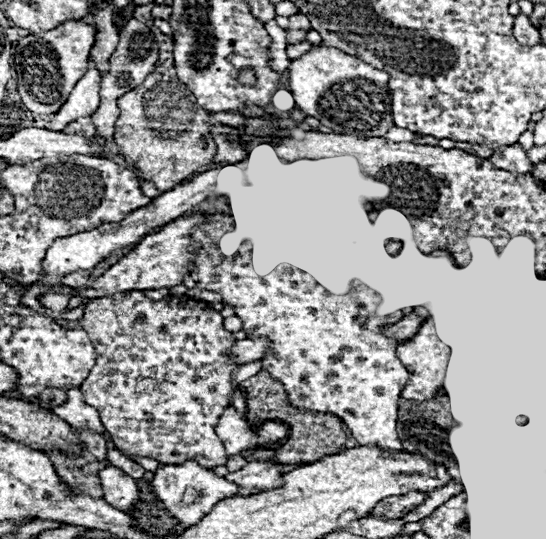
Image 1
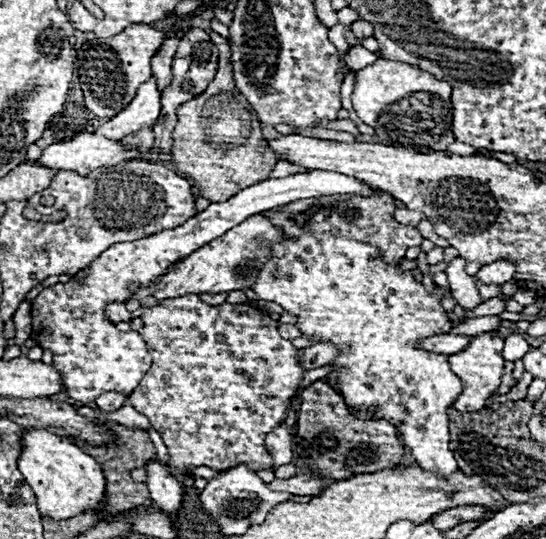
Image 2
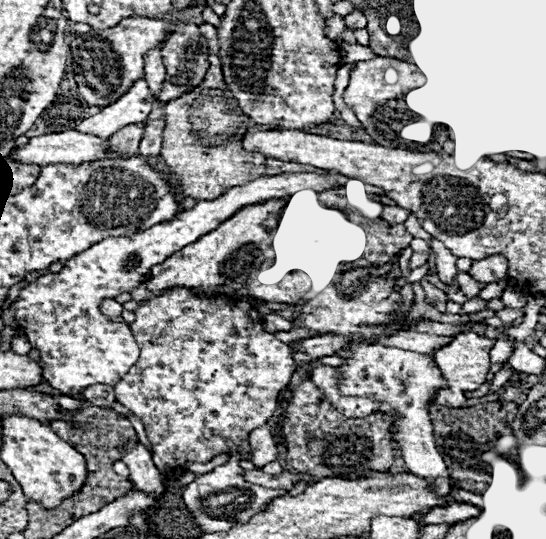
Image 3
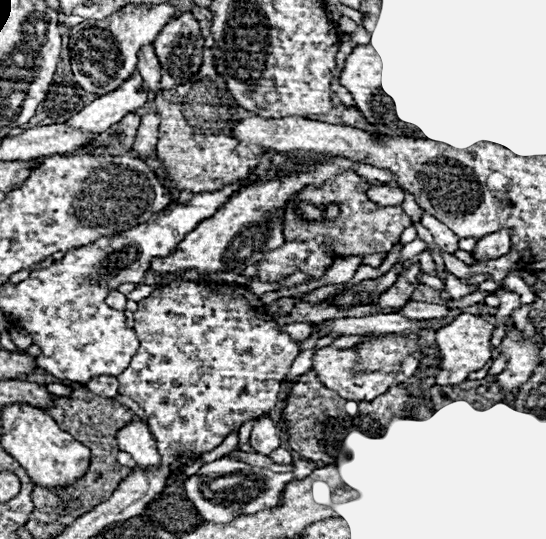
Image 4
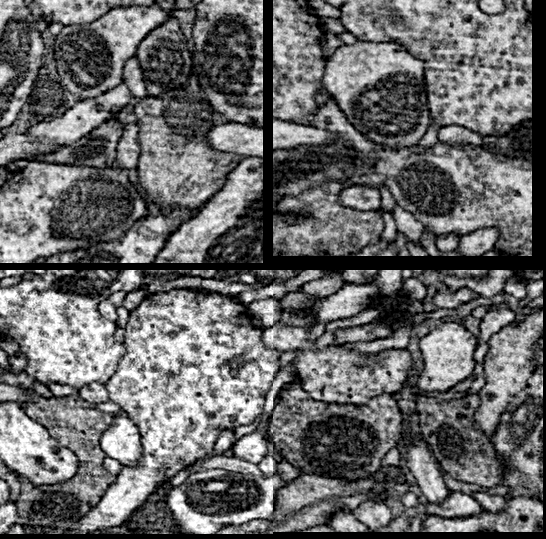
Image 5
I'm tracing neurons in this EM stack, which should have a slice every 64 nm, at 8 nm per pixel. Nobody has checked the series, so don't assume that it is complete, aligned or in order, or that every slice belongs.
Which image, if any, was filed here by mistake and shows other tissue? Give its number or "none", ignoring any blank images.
none

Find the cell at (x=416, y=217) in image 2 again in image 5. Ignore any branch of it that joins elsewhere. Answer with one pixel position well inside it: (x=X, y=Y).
(x=363, y=199)

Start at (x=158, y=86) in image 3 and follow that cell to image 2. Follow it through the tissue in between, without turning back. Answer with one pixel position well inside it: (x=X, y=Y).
(x=161, y=65)

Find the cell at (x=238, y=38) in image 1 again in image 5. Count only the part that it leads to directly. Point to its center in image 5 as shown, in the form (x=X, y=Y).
(x=254, y=39)

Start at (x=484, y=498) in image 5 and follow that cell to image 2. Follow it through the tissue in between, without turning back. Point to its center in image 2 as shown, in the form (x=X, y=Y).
(x=300, y=538)

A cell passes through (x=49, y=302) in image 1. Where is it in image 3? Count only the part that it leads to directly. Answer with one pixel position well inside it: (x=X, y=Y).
(x=112, y=309)

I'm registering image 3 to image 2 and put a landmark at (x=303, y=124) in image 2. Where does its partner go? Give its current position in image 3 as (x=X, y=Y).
(x=294, y=119)

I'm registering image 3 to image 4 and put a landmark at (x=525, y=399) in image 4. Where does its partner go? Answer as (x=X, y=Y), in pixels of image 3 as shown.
(x=521, y=420)

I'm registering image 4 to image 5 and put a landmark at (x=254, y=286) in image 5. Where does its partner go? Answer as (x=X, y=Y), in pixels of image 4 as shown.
(x=263, y=277)

